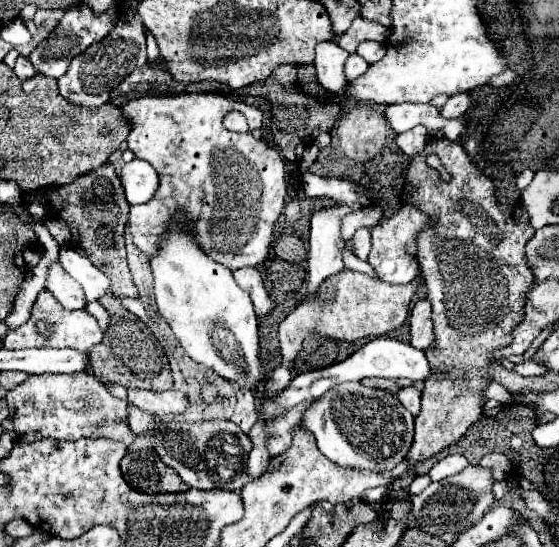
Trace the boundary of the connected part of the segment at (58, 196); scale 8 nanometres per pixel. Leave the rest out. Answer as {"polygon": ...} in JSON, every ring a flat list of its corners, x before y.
{"polygon":[[104,164,102,168,76,178,72,184,50,190,48,196,52,206,60,206,58,216,64,218,72,228,70,246,82,256,86,256,96,268,100,268,112,280,110,292,114,296,136,296,136,286,128,270,124,248,124,228,130,204,124,198,122,184,114,172,114,166]]}

